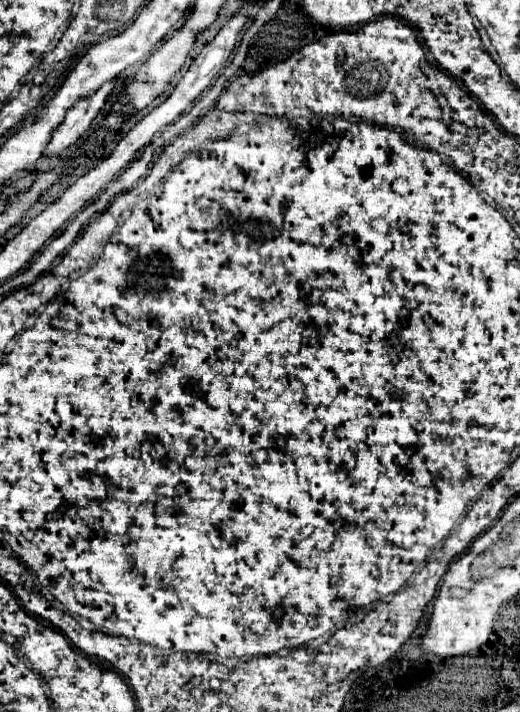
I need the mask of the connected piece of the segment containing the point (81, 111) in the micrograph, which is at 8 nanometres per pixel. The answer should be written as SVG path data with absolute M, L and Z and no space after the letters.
M114 81L102 85L102 89L94 93L94 97L88 97L86 101L78 101L78 105L74 105L74 109L66 113L66 119L52 131L52 139L44 149L44 157L58 155L70 145L74 145L90 129L92 121L106 105L106 99L112 93L112 89L114 89Z

